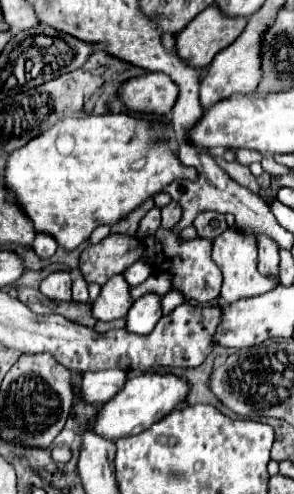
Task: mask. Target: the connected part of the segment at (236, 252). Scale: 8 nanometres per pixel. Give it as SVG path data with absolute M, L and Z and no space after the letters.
M226 229L222 235L218 235L214 239L212 245L212 261L218 265L218 269L222 271L224 283L222 283L222 293L220 297L228 303L234 303L242 297L254 297L254 295L262 295L270 289L274 289L278 285L276 277L266 277L262 273L258 273L256 263L258 263L258 245L256 245L256 237L236 231L236 229Z

